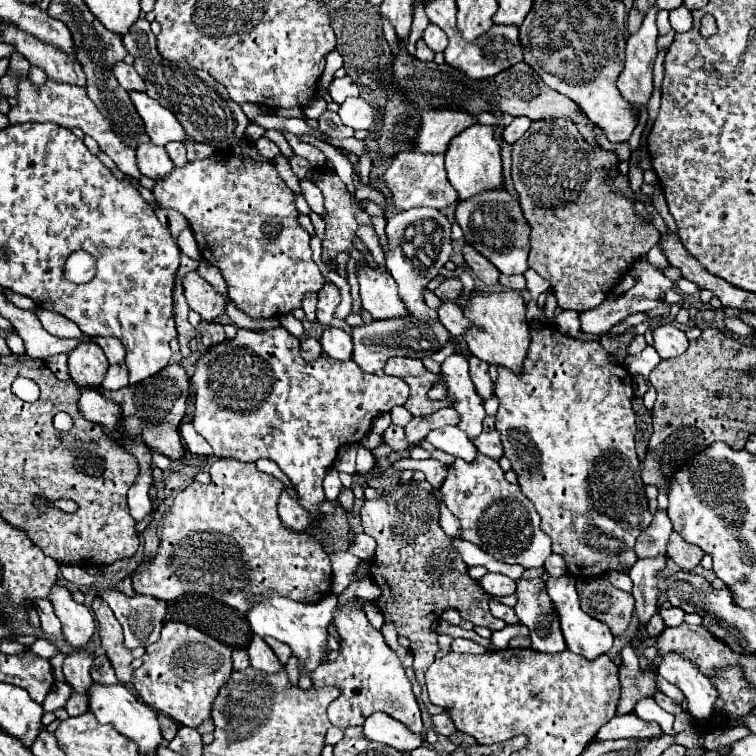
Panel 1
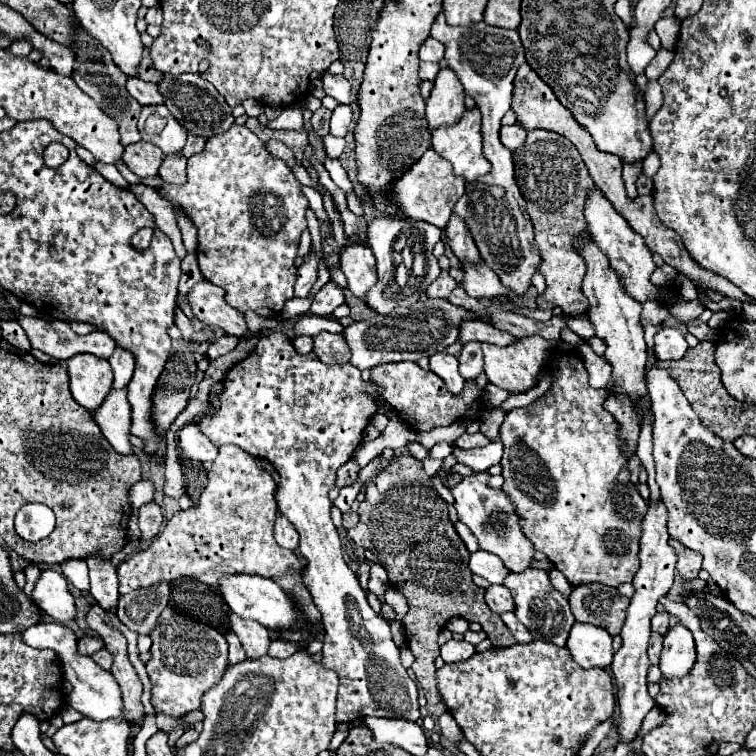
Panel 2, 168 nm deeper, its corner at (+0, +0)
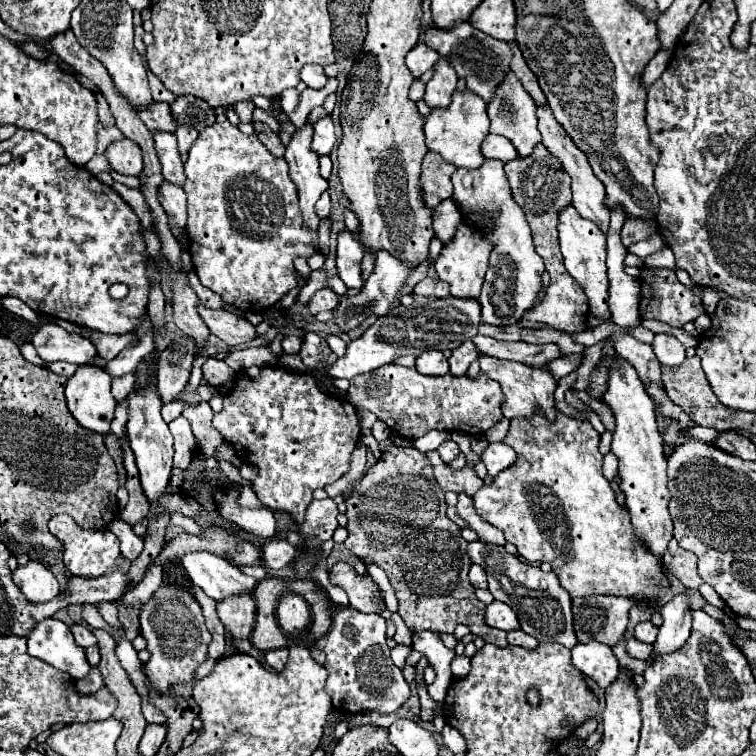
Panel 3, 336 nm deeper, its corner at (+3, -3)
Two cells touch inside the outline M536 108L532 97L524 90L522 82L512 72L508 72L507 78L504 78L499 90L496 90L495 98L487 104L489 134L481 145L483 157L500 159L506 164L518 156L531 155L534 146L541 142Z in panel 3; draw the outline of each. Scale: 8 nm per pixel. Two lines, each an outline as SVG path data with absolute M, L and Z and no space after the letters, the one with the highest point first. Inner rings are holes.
M508 72L507 78L504 78L499 90L496 90L495 98L487 104L489 133L504 135L511 139L520 157L531 155L534 146L541 142L536 108L532 97L524 90L522 82L512 72Z
M489 133L481 145L483 157L500 159L504 164L518 158L518 150L512 144L512 140L500 134Z

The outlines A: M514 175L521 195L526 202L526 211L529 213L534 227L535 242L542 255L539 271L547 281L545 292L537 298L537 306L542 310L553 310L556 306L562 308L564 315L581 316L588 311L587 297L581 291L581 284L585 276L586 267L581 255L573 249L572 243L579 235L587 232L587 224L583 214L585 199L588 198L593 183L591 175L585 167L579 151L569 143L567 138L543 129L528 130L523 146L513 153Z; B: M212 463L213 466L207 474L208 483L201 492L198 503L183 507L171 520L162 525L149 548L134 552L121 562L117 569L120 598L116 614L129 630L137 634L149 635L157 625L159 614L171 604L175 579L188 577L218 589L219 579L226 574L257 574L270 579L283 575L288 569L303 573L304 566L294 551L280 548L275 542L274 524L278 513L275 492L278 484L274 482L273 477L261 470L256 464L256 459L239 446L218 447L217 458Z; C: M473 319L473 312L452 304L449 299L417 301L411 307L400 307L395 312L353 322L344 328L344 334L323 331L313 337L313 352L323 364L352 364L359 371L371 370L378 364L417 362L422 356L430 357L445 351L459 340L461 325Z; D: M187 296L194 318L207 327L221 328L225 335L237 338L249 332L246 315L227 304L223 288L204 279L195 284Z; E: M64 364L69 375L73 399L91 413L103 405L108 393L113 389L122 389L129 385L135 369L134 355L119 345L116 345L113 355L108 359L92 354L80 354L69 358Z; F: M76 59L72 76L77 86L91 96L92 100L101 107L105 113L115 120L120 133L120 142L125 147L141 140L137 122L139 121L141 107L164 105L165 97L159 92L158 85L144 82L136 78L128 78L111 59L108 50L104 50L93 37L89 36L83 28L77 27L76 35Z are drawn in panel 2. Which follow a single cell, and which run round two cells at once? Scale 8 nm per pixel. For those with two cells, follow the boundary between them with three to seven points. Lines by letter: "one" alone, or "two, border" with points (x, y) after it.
A: one
B: two, border (171, 585), (165, 581), (156, 582), (147, 587), (137, 588), (120, 595)
C: two, border (342, 334), (350, 352), (348, 363)
D: one
E: two, border (108, 359), (107, 361), (113, 375), (113, 388)
F: two, border (128, 78), (125, 82), (126, 90), (142, 106)

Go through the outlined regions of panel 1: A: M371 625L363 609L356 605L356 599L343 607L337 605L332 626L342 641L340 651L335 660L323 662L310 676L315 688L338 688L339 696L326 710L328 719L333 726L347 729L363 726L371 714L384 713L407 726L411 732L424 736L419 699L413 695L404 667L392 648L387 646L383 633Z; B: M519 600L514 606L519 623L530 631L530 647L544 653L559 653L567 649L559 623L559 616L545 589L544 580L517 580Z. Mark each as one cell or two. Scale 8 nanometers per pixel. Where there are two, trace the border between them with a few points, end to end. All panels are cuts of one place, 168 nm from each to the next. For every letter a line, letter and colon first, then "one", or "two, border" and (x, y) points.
A: one
B: one

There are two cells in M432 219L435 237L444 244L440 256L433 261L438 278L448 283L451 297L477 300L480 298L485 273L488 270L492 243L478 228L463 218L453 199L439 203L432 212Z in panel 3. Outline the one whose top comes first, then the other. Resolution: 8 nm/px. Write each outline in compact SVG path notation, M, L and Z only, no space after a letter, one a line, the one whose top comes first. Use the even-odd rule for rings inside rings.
M446 199L443 203L439 203L432 212L433 230L435 237L437 237L443 244L450 243L456 236L459 225L463 216L453 199Z
M465 219L461 220L454 239L443 245L440 256L433 261L438 278L450 286L451 297L475 300L480 298L492 248L490 240L478 228Z

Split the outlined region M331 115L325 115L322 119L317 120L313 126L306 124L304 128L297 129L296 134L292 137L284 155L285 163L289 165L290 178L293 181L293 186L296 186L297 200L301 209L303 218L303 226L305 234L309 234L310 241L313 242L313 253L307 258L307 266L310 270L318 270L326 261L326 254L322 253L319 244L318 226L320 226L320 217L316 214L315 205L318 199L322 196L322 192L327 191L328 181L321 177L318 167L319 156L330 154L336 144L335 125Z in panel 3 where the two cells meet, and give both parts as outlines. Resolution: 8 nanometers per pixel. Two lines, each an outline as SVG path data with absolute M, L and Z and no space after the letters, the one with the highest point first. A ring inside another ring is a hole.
M325 115L313 125L312 150L319 156L330 154L336 144L335 125L331 115Z
M306 124L304 128L297 129L296 134L292 137L288 147L286 147L286 152L284 155L285 163L289 165L290 178L293 181L293 186L296 186L297 190L297 200L299 202L299 207L301 209L301 216L303 218L303 226L305 234L309 234L310 241L313 242L313 253L307 258L307 266L310 270L318 270L324 265L326 261L326 254L322 253L319 244L319 234L318 226L320 226L320 217L316 214L315 205L318 199L322 196L322 192L327 191L328 181L321 177L318 167L319 155L316 151L312 150L312 140L313 140L313 126Z

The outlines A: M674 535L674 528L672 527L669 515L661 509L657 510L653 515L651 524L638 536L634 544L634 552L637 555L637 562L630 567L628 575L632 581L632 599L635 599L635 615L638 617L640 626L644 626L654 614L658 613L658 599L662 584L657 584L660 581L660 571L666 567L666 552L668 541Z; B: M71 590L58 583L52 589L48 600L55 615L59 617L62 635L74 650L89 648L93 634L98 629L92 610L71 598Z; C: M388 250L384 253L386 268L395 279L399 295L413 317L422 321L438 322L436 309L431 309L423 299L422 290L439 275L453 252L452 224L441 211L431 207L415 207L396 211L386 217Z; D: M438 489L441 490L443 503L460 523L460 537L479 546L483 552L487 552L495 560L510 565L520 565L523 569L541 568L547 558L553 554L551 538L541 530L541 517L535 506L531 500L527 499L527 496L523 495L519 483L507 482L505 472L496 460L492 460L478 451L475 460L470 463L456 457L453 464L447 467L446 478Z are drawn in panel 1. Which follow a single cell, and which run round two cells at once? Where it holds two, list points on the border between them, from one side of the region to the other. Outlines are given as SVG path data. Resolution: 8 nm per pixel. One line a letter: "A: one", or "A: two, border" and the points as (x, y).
A: two, border (665, 555), (651, 557), (638, 559)
B: one
C: one
D: one

